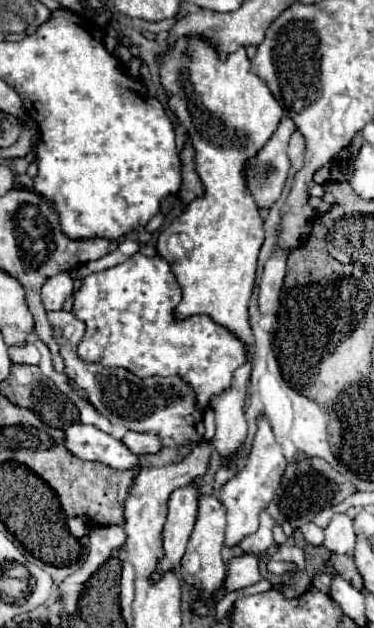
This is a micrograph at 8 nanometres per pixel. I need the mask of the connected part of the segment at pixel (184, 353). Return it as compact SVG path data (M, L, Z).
M138 252L114 268L86 276L72 304L72 314L86 324L86 334L78 344L80 360L120 366L138 378L178 376L194 390L196 410L206 412L212 398L230 390L234 370L250 362L250 354L234 332L208 316L178 320L174 308L180 298L182 290L170 264L158 254L148 258Z

